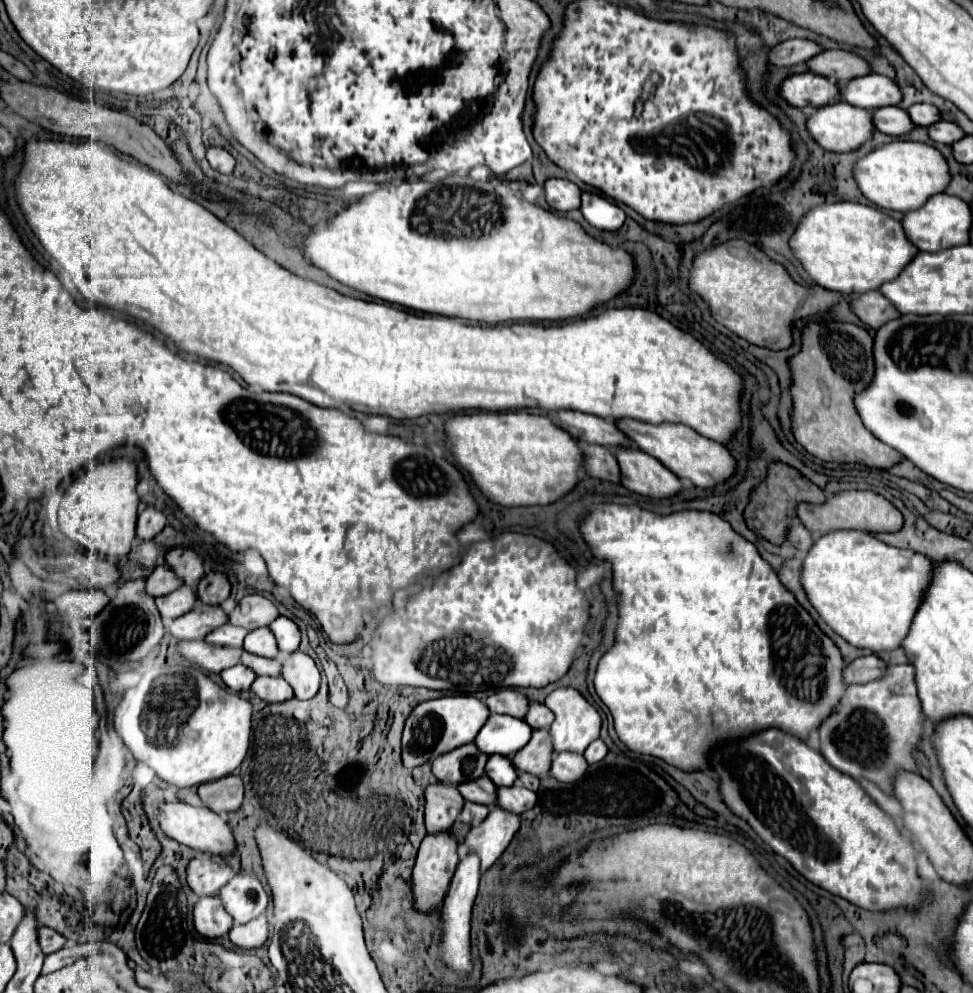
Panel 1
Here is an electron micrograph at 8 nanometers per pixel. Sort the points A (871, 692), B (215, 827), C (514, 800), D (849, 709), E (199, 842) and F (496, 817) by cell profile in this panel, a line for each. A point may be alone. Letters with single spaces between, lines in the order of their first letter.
A D
B E
C
F

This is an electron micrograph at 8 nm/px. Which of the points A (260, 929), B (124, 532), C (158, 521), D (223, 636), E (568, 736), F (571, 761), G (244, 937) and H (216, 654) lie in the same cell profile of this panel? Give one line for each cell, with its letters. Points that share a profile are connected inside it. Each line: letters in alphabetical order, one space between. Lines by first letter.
A G
B
C
D
E
F
H

